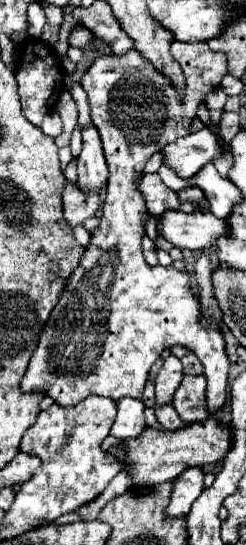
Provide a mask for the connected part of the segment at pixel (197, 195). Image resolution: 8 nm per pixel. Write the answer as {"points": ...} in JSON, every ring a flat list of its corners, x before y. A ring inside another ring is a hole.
{"points":[[186,188,186,190,182,190,178,194,178,198,180,198,180,202,194,202,194,204,198,204,202,212,208,210,208,202,206,202,204,194,198,188]]}

